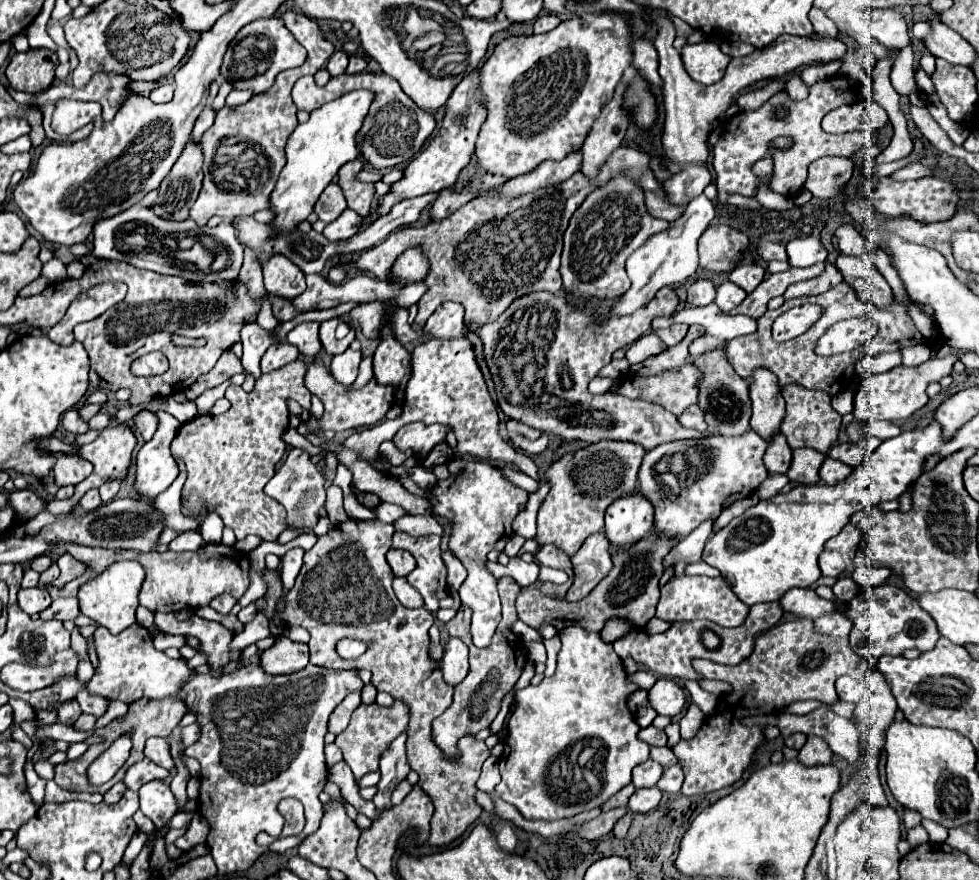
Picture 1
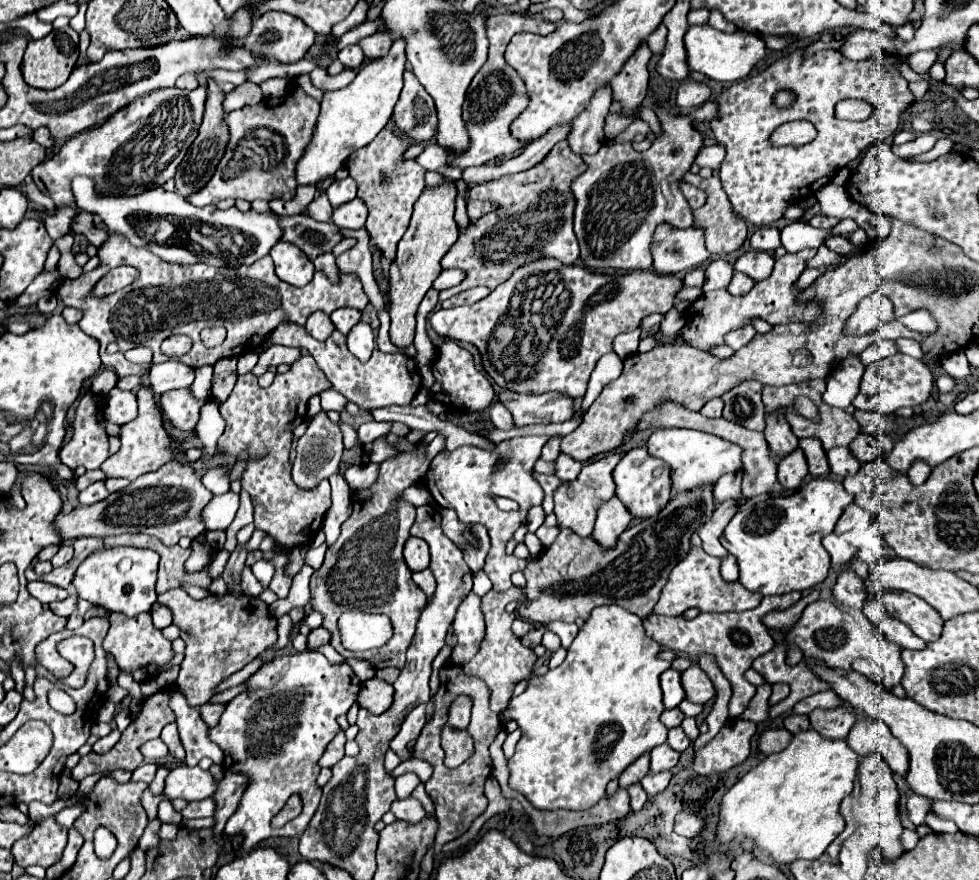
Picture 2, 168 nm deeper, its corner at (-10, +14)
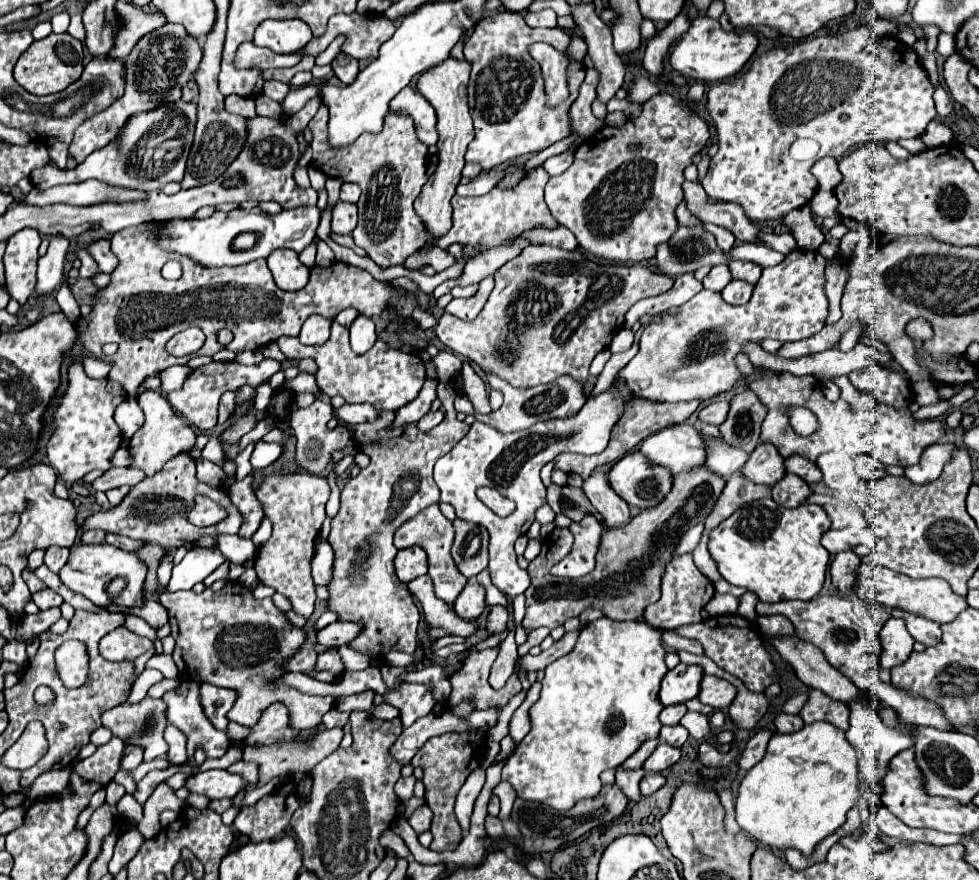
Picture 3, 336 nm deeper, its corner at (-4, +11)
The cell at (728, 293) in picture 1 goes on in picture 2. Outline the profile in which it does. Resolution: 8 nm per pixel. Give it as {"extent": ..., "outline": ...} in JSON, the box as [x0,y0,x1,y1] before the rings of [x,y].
{"extent":[728,272,754,296],"outline":[[[734,272],[730,284],[728,284],[728,292],[734,296],[744,296],[750,288],[754,286],[754,280],[750,276],[744,276],[740,272]]]}

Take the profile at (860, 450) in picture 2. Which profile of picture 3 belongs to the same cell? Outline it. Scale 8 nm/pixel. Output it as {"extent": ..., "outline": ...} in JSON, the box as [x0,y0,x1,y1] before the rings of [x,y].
{"extent":[854,455,888,481],"outline":[[[858,455],[854,459],[854,463],[856,463],[856,475],[864,481],[878,481],[878,479],[884,479],[888,475],[886,467],[882,467],[882,463],[878,463],[870,455]]]}

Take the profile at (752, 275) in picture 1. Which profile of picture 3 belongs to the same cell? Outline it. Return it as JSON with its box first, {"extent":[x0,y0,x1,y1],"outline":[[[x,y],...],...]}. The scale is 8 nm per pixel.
{"extent":[728,261,762,285],"outline":[[[732,261],[728,267],[730,267],[730,273],[734,279],[742,279],[750,285],[756,285],[760,279],[760,273],[762,273],[762,267],[756,263],[750,263],[750,261]]]}

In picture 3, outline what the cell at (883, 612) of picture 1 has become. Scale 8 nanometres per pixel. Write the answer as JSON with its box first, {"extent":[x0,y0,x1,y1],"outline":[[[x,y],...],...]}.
{"extent":[892,609,940,647],"outline":[[[892,609],[892,615],[894,617],[902,617],[906,621],[906,627],[908,627],[910,635],[916,641],[924,643],[926,647],[928,645],[936,645],[940,641],[940,625],[938,623],[932,623],[932,621],[928,621],[924,617],[916,617],[912,613],[904,613],[900,609]]]}

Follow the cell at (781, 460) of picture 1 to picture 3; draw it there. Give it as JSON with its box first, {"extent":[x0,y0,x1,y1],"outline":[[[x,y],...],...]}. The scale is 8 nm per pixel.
{"extent":[772,475,812,507],"outline":[[[784,475],[780,483],[774,485],[772,489],[772,499],[782,505],[782,507],[800,507],[806,503],[806,499],[812,495],[808,483],[800,479],[798,475]]]}

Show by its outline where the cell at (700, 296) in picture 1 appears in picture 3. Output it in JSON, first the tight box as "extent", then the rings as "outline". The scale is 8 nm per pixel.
{"extent":[704,265,732,291],"outline":[[[716,265],[704,279],[704,287],[710,291],[722,291],[732,281],[732,275],[728,271],[728,265]]]}

